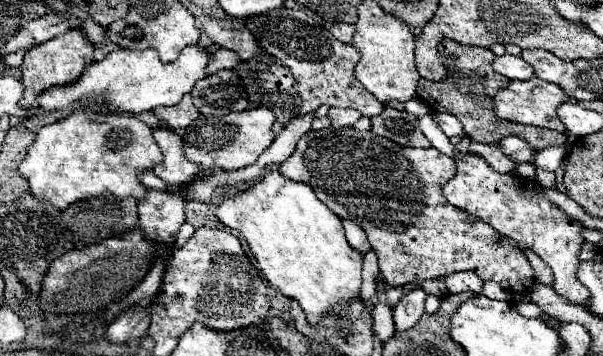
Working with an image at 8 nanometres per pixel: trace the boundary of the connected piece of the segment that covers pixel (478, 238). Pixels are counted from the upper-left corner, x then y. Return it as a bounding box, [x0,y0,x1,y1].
[280,127,534,293]

